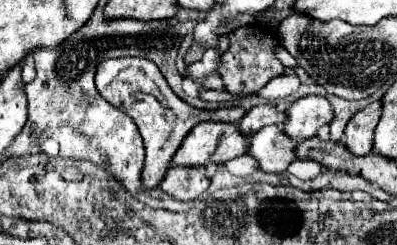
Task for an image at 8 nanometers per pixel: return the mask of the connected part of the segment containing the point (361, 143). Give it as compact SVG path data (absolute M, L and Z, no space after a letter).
M381 101L367 105L361 113L357 113L345 129L345 147L353 155L367 155L373 147L373 131L381 117Z

